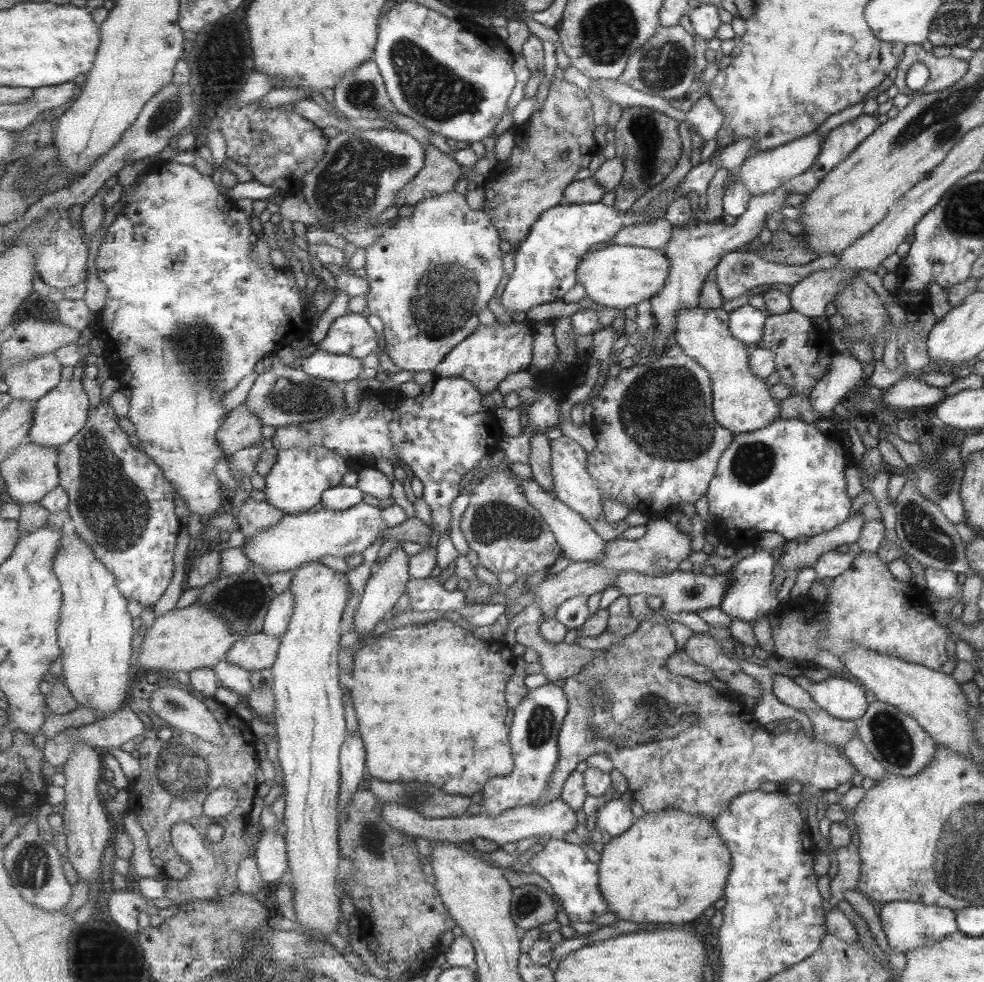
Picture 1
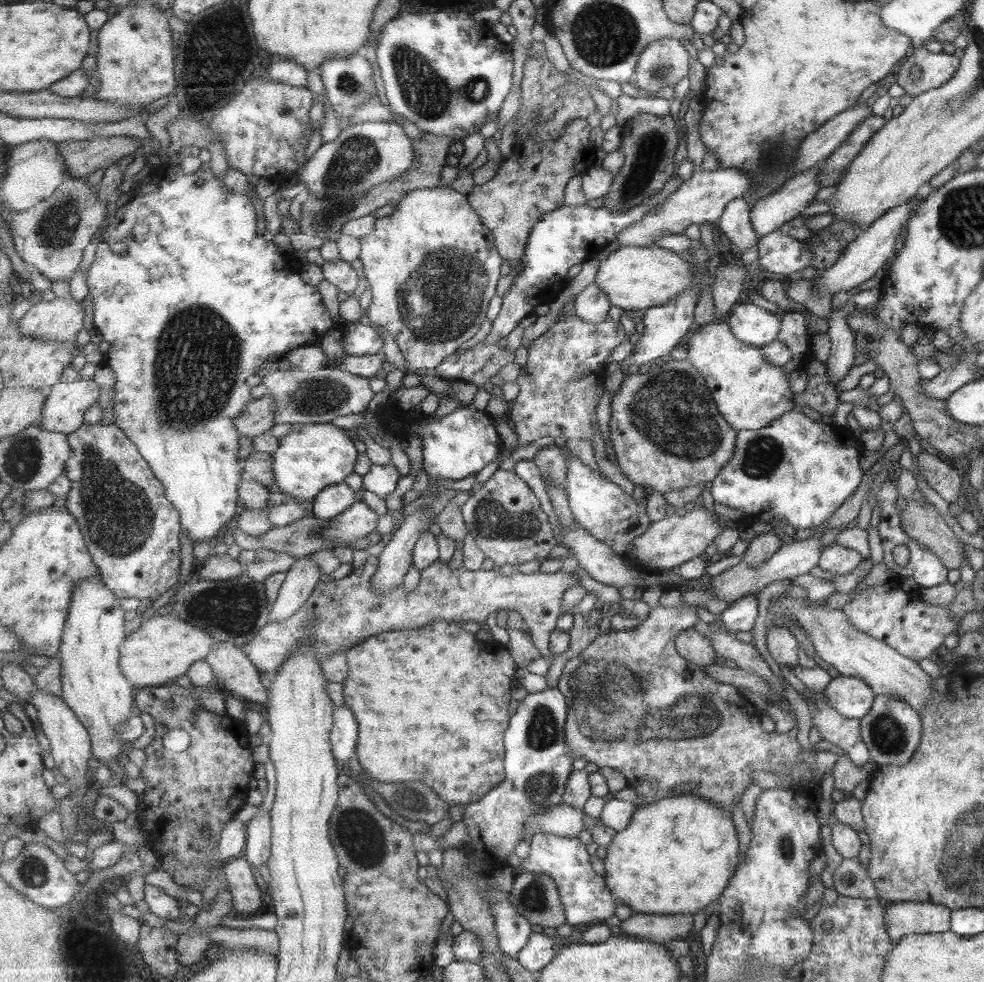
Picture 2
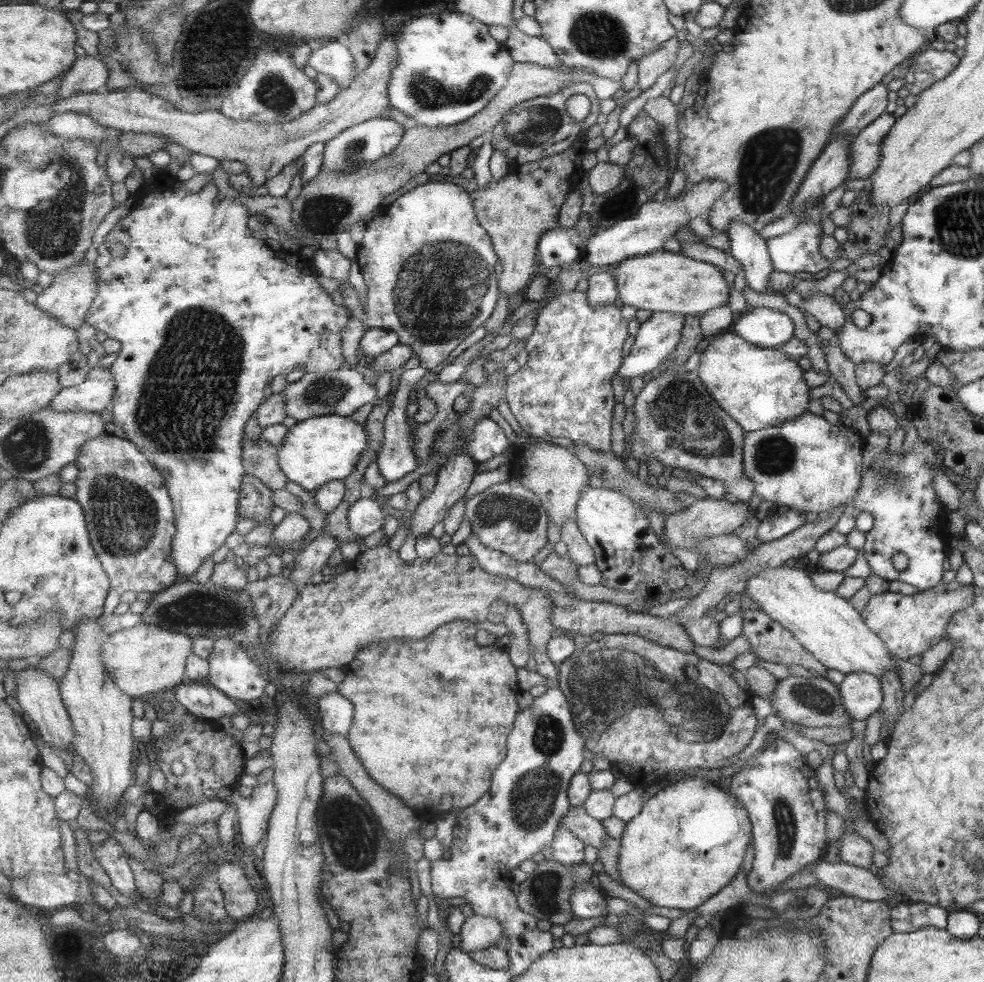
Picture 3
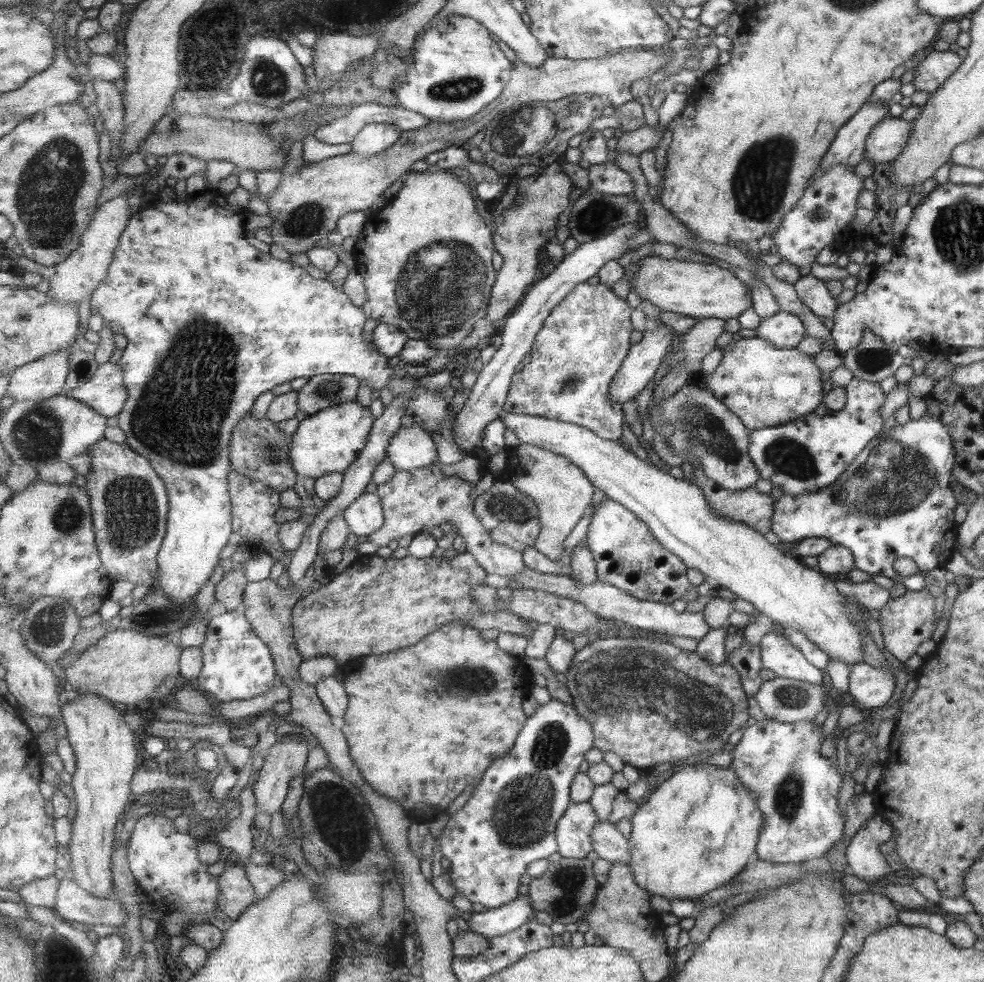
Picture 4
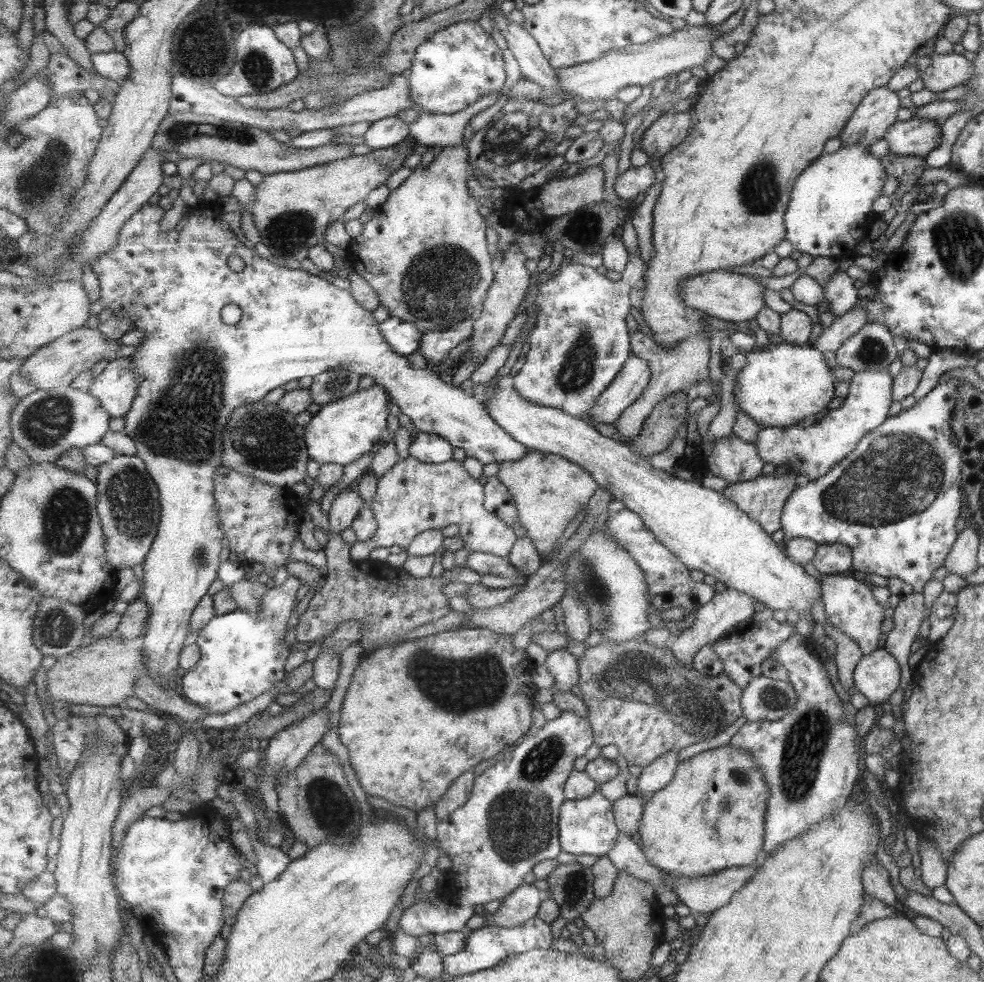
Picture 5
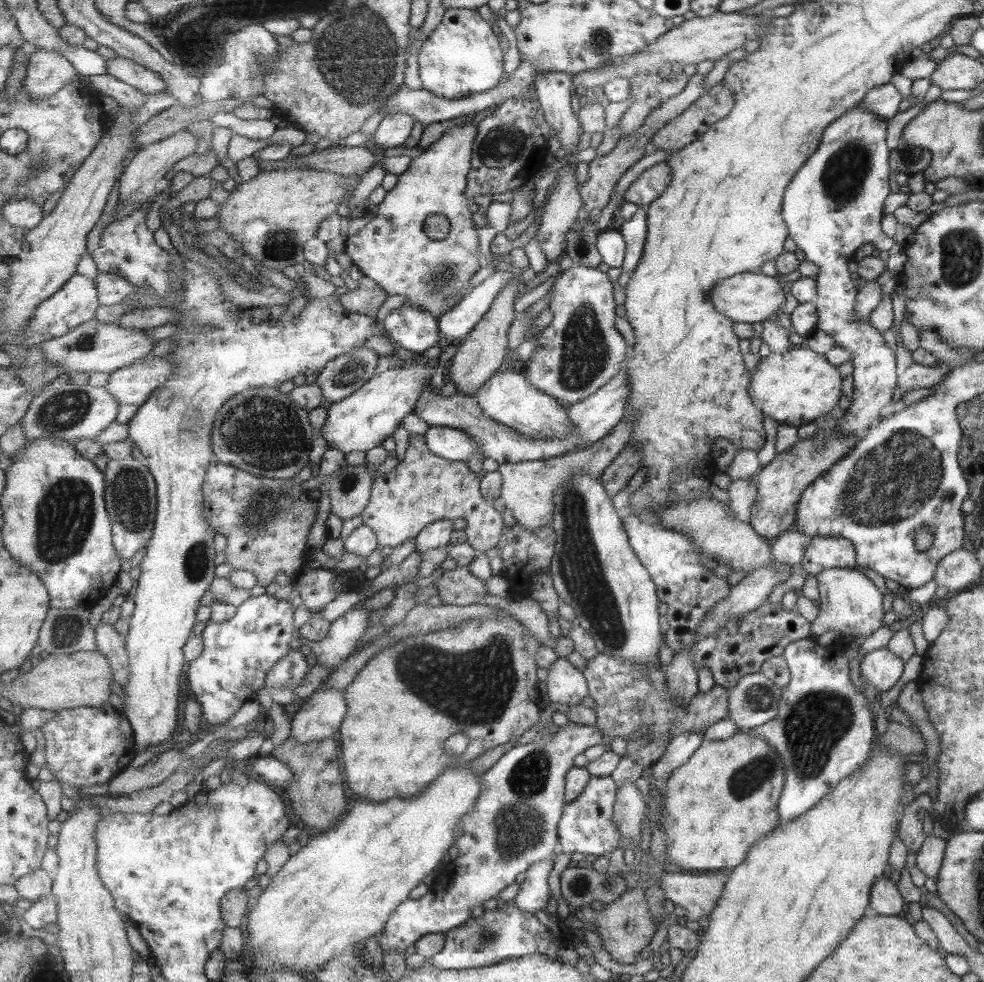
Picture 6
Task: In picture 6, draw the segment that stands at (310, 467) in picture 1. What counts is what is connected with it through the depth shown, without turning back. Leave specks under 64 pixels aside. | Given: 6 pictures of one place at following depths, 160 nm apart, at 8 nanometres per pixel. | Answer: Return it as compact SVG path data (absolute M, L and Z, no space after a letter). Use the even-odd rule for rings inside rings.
M419 353L420 358L396 361L387 371L373 376L373 378L351 394L349 398L333 403L329 407L326 423L322 428L322 437L328 443L328 448L349 452L367 452L381 446L387 436L394 436L394 432L401 426L403 418L413 413L423 396L423 390L435 369L427 369L425 363L430 361Z

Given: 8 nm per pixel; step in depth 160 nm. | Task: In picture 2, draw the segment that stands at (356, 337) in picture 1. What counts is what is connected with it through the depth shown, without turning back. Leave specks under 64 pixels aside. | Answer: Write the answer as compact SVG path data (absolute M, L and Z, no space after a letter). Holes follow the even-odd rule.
M346 323L341 326L341 346L347 355L367 356L382 354L385 344L384 336L379 334L371 324L363 326L360 323Z

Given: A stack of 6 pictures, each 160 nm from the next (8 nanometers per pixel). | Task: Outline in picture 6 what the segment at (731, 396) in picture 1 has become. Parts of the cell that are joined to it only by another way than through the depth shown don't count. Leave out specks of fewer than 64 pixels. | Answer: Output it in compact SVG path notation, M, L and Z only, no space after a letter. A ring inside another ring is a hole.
M790 346L782 353L769 353L760 357L752 371L750 380L750 397L754 405L763 410L763 416L769 416L778 424L792 427L803 426L813 422L823 412L842 397L842 378L831 366L823 354L807 350L807 346Z

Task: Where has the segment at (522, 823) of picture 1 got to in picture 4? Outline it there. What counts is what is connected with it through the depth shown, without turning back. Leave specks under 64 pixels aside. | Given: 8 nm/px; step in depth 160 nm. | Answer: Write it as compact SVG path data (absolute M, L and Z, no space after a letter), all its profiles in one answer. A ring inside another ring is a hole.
M599 821L590 835L594 841L594 852L599 857L611 863L630 864L632 861L630 839L625 838L613 823Z

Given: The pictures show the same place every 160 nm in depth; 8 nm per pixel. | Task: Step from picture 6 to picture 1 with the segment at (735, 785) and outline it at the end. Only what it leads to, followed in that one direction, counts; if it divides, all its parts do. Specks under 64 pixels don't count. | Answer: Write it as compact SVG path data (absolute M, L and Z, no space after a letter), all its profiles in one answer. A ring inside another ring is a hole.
M665 810L661 813L647 813L644 812L643 816L637 819L636 823L621 836L612 837L612 841L604 845L601 852L601 859L599 863L600 867L600 884L603 896L609 904L610 911L613 912L618 919L628 920L629 922L636 922L637 924L661 924L661 925L675 925L685 926L695 920L699 914L703 914L703 910L711 905L719 905L722 902L722 898L725 895L726 882L730 875L731 860L730 851L725 845L725 841L722 840L721 835L717 833L717 828L714 827L711 820L707 820L706 817L691 815L689 813L683 813L679 810Z

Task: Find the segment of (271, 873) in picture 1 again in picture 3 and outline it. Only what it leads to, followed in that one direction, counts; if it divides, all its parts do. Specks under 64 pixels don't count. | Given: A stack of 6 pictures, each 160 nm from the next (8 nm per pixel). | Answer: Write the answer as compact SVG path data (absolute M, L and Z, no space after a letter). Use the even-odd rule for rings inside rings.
M275 782L258 784L249 798L239 796L237 790L224 794L224 800L237 808L239 816L240 846L255 848L268 836L270 819L279 802L279 792Z

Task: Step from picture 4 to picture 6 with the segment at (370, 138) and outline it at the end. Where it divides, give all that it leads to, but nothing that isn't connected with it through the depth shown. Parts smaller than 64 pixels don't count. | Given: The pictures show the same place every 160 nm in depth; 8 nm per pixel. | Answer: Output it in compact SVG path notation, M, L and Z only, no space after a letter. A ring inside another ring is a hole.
M405 112L386 115L375 130L374 142L384 149L404 145L410 139L415 121L414 116Z

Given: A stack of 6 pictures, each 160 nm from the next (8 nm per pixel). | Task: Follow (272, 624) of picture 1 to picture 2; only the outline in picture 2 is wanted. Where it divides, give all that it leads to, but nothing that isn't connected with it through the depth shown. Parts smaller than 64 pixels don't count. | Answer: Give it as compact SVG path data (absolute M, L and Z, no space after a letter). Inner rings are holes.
M312 555L298 558L287 572L277 600L271 612L271 622L285 622L299 612L311 598L317 585L322 581L322 570L316 565Z

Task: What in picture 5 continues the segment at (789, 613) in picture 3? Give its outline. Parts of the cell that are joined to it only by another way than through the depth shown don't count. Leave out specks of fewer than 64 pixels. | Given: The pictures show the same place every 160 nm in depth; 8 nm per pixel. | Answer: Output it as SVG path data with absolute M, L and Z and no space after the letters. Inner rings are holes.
M508 380L502 381L497 391L486 399L489 400L487 410L493 420L501 428L505 428L515 440L525 444L531 451L558 454L588 470L600 486L610 489L615 500L622 501L625 507L639 513L647 528L651 529L655 537L674 552L687 568L709 574L717 582L722 582L726 588L742 592L754 602L761 602L778 616L788 608L794 608L797 616L808 616L812 619L810 610L813 602L822 600L819 580L805 573L797 563L793 564L790 557L785 556L781 548L765 534L758 521L751 520L721 492L718 493L695 481L679 479L668 470L655 468L649 458L635 452L630 445L599 434L591 424L584 422L580 417L571 416L563 409L537 405L523 399Z

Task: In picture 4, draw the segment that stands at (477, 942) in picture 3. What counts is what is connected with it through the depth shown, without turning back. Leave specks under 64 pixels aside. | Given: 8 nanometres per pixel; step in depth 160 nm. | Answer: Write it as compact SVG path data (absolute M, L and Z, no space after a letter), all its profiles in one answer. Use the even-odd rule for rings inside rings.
M524 891L517 900L499 908L487 909L474 913L469 918L470 930L485 938L495 938L510 934L521 928L526 922L533 920L537 910Z

